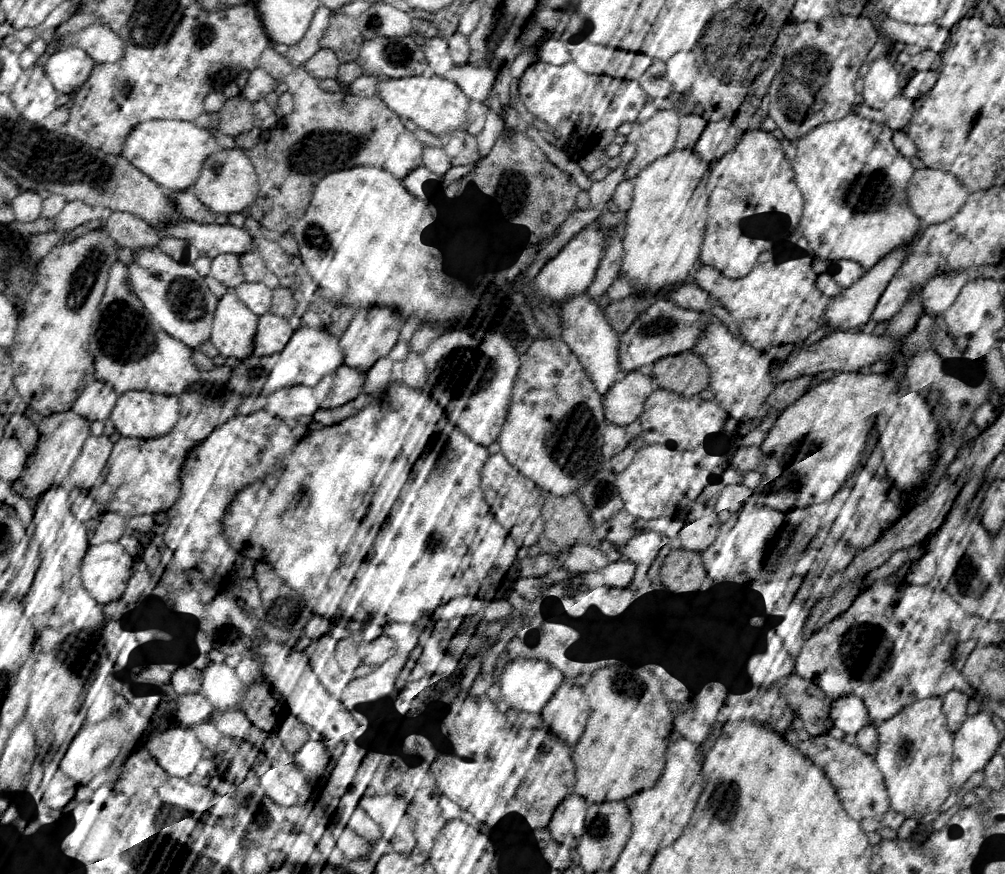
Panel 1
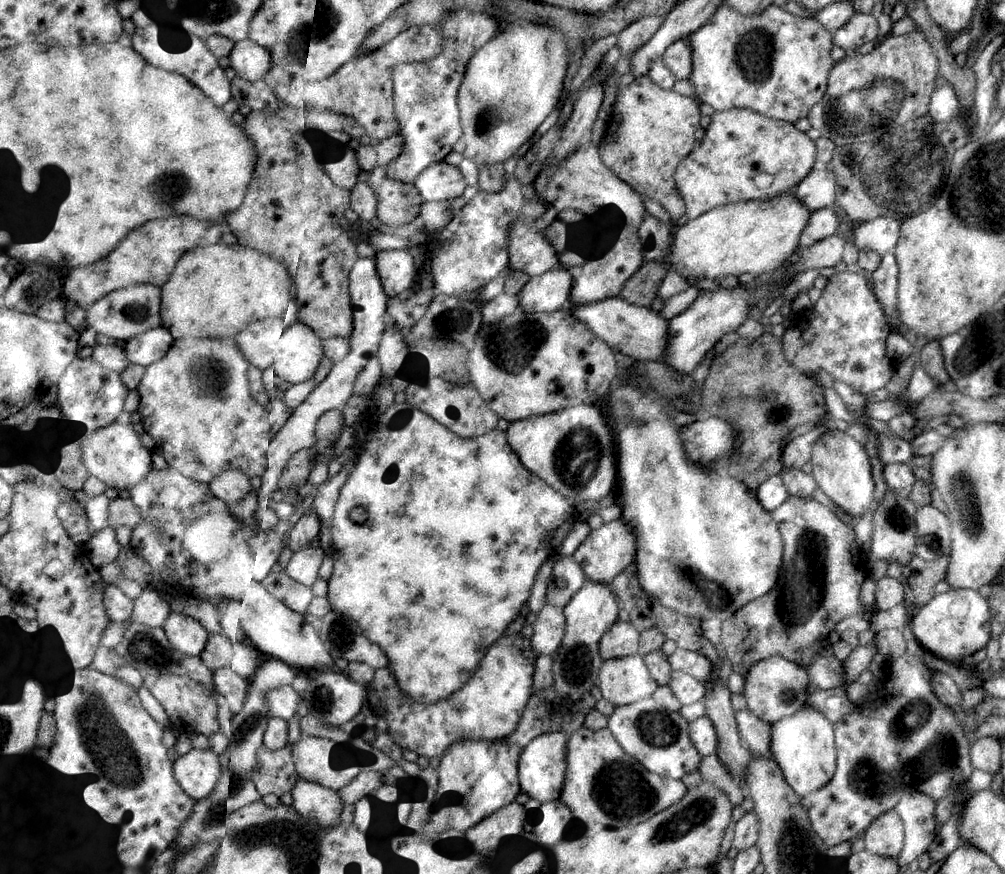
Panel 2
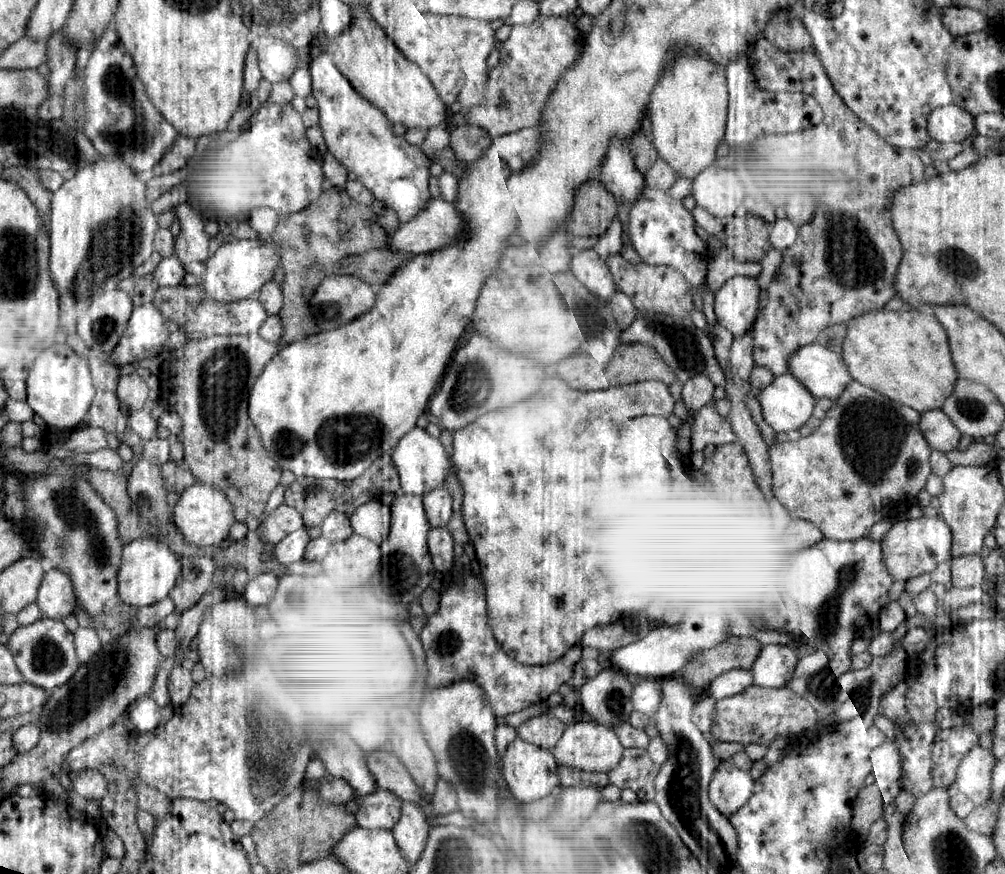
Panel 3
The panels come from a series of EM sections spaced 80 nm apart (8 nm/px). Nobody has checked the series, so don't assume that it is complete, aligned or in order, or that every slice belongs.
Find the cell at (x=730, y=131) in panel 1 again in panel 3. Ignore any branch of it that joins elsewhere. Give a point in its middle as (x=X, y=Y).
(x=335, y=15)

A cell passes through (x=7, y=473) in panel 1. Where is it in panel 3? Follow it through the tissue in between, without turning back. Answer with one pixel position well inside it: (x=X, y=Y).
(x=380, y=809)

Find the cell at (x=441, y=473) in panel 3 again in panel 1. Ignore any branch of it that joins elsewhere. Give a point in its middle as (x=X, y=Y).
(x=375, y=329)

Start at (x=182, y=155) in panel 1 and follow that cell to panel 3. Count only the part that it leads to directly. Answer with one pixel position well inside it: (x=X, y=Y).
(x=148, y=573)

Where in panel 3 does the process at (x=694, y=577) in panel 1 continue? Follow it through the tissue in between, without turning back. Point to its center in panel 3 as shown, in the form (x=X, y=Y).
(x=746, y=236)

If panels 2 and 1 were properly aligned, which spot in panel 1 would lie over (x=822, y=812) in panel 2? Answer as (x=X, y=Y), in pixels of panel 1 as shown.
(x=100, y=133)

